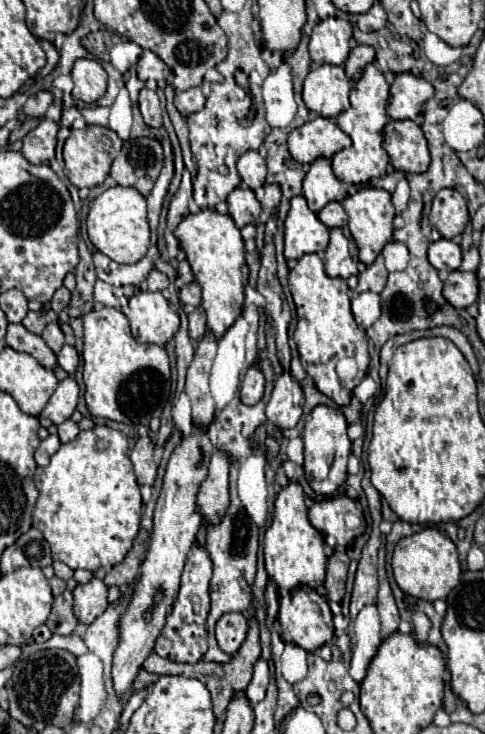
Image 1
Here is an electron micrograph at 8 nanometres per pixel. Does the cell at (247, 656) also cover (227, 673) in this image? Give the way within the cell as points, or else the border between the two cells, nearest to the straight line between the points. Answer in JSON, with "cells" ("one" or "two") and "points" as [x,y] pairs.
{"cells":"one","points":[[240,667]]}

